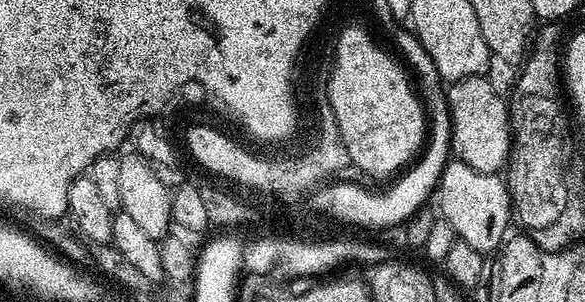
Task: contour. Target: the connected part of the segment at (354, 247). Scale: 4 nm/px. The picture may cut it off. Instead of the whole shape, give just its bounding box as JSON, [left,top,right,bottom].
[241,236,397,276]

